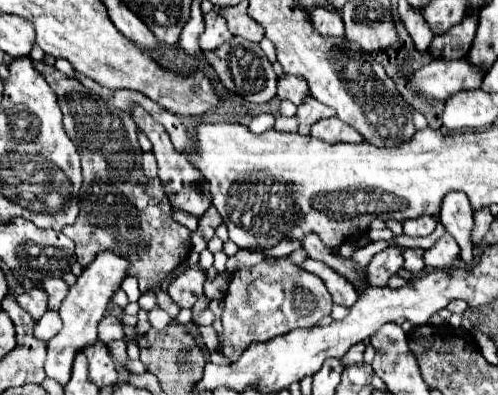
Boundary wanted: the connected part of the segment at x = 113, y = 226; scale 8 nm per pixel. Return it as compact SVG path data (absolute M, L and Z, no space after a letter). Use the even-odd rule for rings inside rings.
M35 61L35 67L37 67L37 71L39 73L43 73L43 77L47 79L47 83L53 87L53 91L57 93L57 99L59 99L59 105L61 105L61 111L63 111L63 123L65 123L65 131L67 131L67 135L75 141L75 145L77 145L77 151L79 151L79 155L81 155L81 169L83 169L83 193L81 193L81 205L79 205L79 217L77 217L77 221L73 223L73 225L67 225L65 229L63 229L63 233L69 237L69 239L73 239L75 241L75 255L77 255L77 263L81 265L81 267L85 267L85 265L89 265L89 261L93 261L93 257L97 257L97 253L101 253L101 251L105 251L105 249L109 249L111 253L121 253L123 257L127 257L129 255L129 273L125 273L125 275L131 275L131 277L135 277L137 281L139 281L139 289L141 289L141 293L145 293L145 291L155 291L155 295L157 295L157 305L159 308L165 309L169 315L171 315L172 319L176 319L178 313L180 312L180 307L175 305L175 302L165 291L161 291L161 281L165 279L165 275L169 273L169 271L173 271L175 267L179 267L181 263L183 263L183 259L189 255L189 251L191 251L191 233L189 233L189 229L187 227L183 227L183 225L179 225L175 219L173 219L173 209L169 207L169 201L167 201L167 197L165 197L165 193L163 193L163 187L161 187L161 181L155 177L155 179L149 179L149 177L145 177L143 175L143 169L141 169L141 147L139 147L139 141L137 141L137 125L135 125L135 121L131 119L131 115L129 113L125 113L125 111L121 111L121 109L117 109L117 107L113 107L113 105L109 105L109 103L105 103L105 101L101 101L101 99L97 99L93 93L89 93L77 79L73 79L73 77L67 77L67 75L63 75L63 73L59 73L55 67L51 67L51 65L45 65L43 61Z

